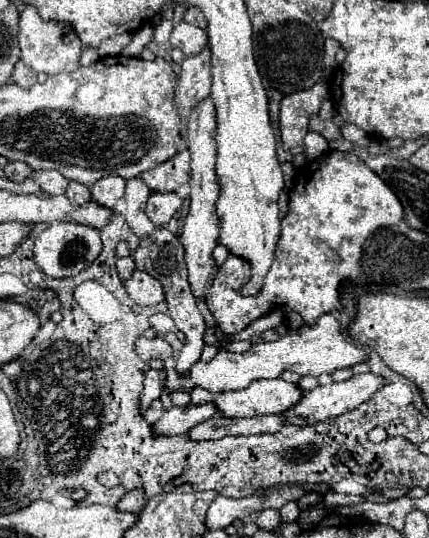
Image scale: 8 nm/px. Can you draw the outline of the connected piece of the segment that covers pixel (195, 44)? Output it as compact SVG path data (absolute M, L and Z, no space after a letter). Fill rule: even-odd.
M180 21L174 25L172 37L170 37L170 47L180 49L184 55L194 55L198 51L202 51L208 43L208 35L204 29L194 27L186 21Z

